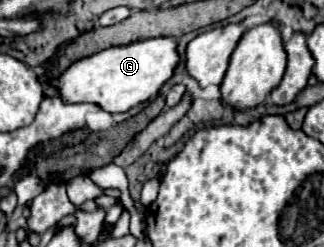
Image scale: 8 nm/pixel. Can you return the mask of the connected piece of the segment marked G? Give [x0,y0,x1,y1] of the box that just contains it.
[57,37,177,113]

